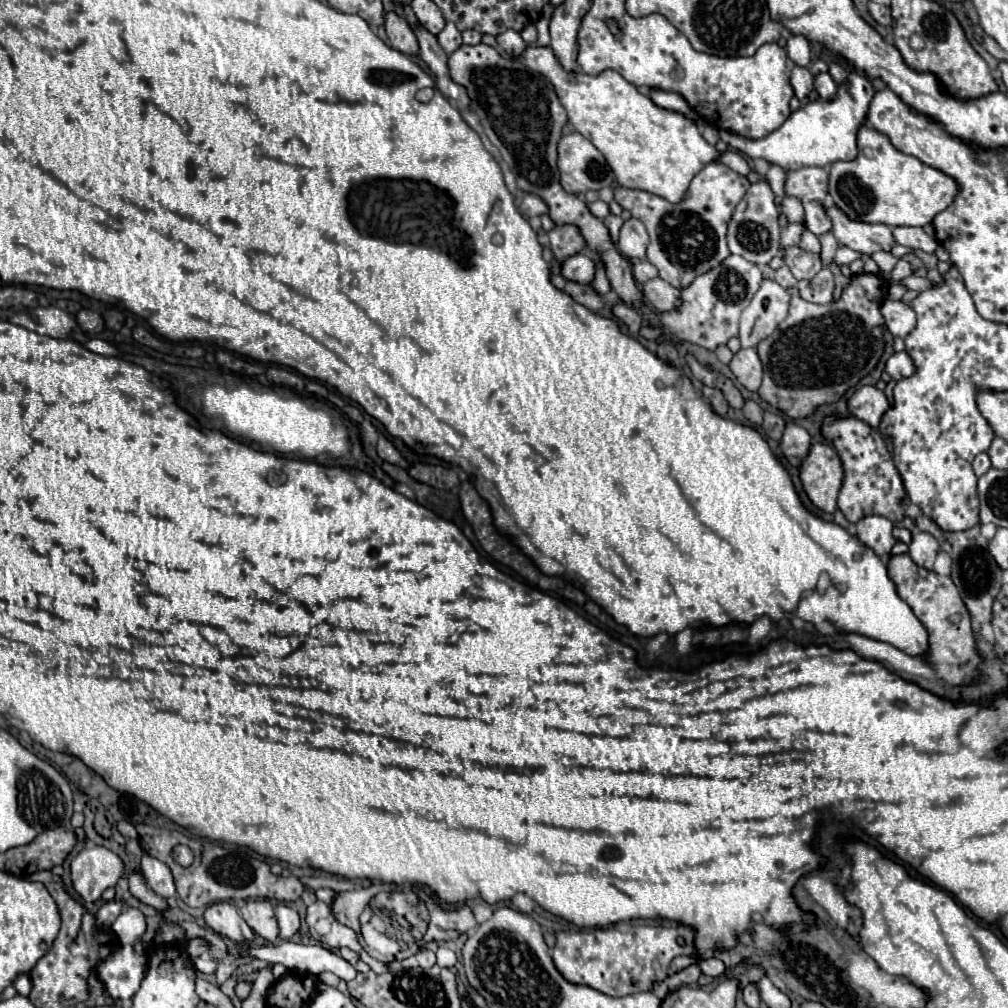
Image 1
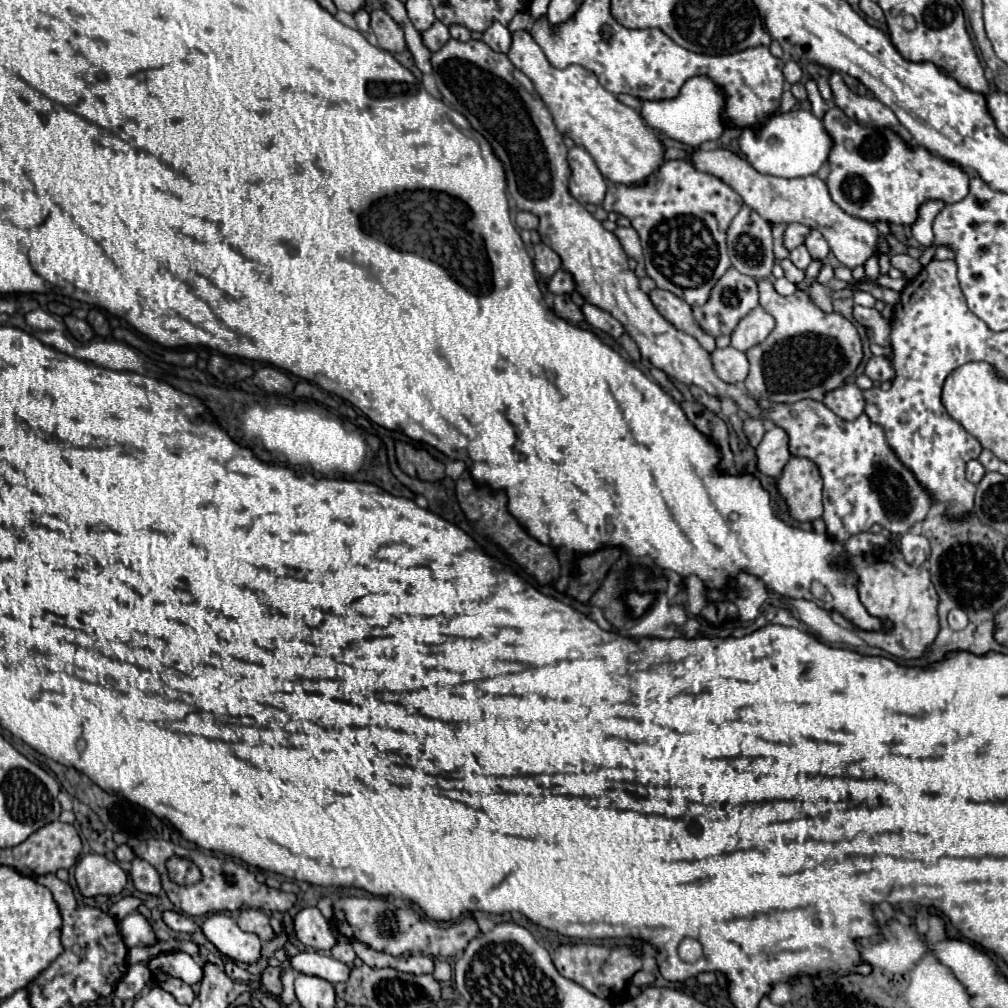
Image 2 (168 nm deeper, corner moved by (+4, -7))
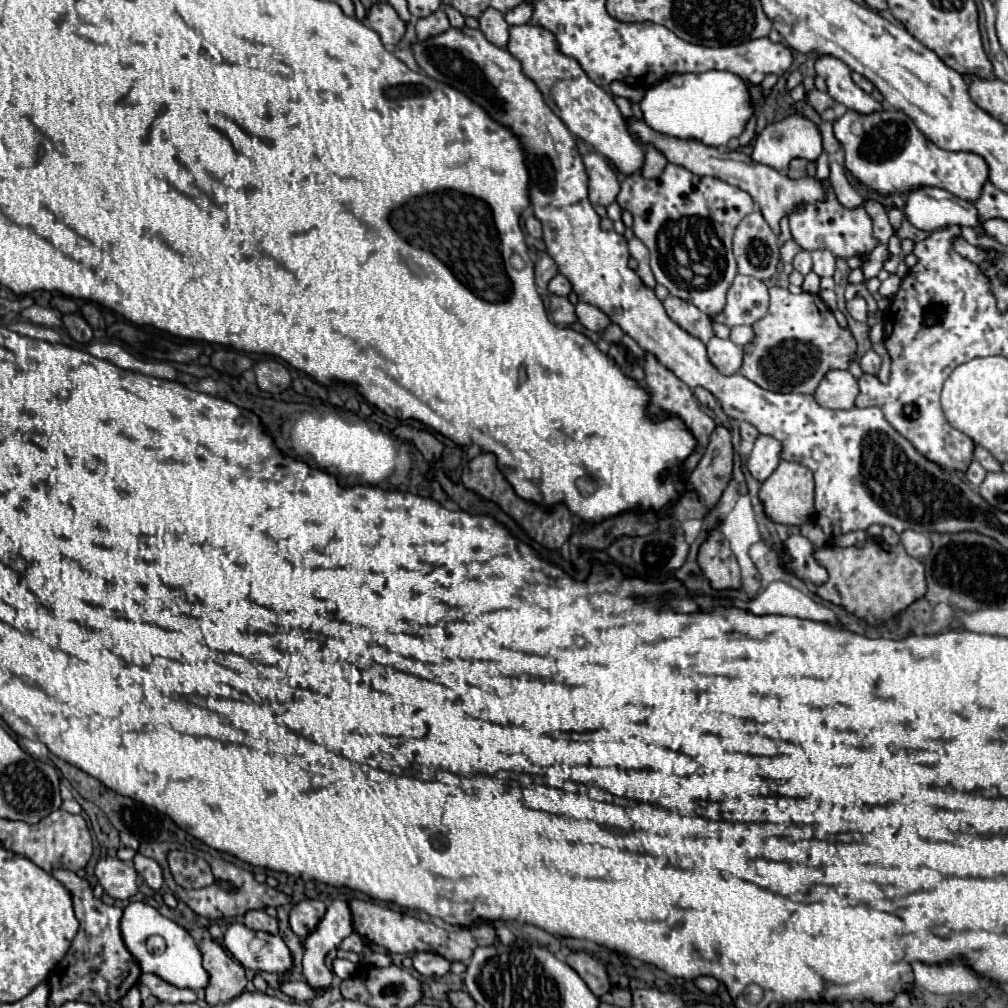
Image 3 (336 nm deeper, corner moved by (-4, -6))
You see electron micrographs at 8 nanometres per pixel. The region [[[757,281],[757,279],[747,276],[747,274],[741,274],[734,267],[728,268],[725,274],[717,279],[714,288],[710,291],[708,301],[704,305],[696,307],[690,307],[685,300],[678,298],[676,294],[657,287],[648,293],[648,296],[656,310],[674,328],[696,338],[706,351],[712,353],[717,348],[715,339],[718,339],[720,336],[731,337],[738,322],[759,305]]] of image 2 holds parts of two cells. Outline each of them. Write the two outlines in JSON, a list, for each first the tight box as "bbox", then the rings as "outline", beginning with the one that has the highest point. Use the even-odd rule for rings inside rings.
[{"bbox":[692,267,759,339],"outline":[[[734,267],[728,268],[725,274],[717,279],[714,288],[710,291],[708,301],[704,305],[692,307],[692,315],[696,324],[714,339],[720,336],[731,337],[738,322],[759,305],[757,281],[747,274],[741,274]]]},{"bbox":[648,287,716,353],"outline":[[[657,287],[648,293],[648,296],[656,310],[658,310],[662,317],[668,320],[674,328],[696,338],[701,346],[709,353],[716,350],[715,339],[709,336],[709,334],[706,334],[706,332],[696,324],[692,315],[692,307],[690,307],[685,300],[678,298],[676,294],[672,294],[672,292],[668,292],[668,290],[662,290]]]}]

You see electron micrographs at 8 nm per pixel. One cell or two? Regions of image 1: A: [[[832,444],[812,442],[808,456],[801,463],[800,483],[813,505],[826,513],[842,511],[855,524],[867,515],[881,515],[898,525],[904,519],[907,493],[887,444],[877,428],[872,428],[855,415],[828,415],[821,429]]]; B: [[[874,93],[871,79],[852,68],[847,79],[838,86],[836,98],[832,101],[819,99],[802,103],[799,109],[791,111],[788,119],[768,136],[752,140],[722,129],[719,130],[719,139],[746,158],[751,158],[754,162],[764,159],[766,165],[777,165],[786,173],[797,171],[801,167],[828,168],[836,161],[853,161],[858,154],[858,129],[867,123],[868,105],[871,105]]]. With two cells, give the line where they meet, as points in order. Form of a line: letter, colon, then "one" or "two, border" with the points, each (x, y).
A: two, border (831, 445), (839, 457), (843, 473), (836, 500), (838, 509)
B: one

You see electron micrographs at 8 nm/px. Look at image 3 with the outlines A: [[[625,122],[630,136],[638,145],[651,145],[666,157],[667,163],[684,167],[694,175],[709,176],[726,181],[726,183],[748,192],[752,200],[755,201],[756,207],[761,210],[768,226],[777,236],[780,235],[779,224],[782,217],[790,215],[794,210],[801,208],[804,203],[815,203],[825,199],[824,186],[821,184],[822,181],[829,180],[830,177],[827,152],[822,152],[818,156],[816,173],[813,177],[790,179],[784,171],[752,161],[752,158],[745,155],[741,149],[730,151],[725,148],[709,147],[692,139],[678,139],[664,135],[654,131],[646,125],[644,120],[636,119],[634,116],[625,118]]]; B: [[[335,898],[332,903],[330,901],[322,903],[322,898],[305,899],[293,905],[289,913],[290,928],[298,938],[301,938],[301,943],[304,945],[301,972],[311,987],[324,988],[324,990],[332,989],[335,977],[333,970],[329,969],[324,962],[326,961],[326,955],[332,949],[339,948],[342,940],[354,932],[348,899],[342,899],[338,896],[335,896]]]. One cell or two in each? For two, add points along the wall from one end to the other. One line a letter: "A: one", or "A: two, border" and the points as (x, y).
A: one
B: two, border (327, 903), (323, 915), (317, 921), (315, 927), (301, 938)

